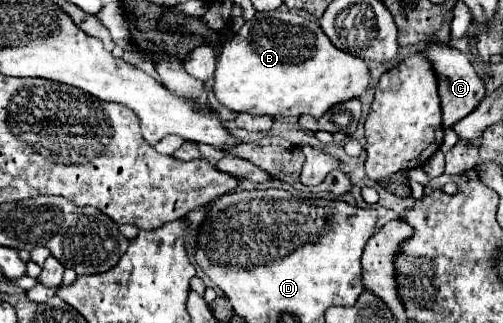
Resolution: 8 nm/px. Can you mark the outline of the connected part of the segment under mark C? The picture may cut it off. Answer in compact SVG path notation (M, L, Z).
M429 43L425 47L423 55L433 65L433 71L435 71L435 77L437 77L437 89L439 89L441 111L443 111L443 125L451 127L459 119L467 117L477 107L477 103L481 103L481 99L485 95L485 85L481 81L481 77L475 73L467 55L461 53L455 47L449 47L449 45L443 45L443 43Z

